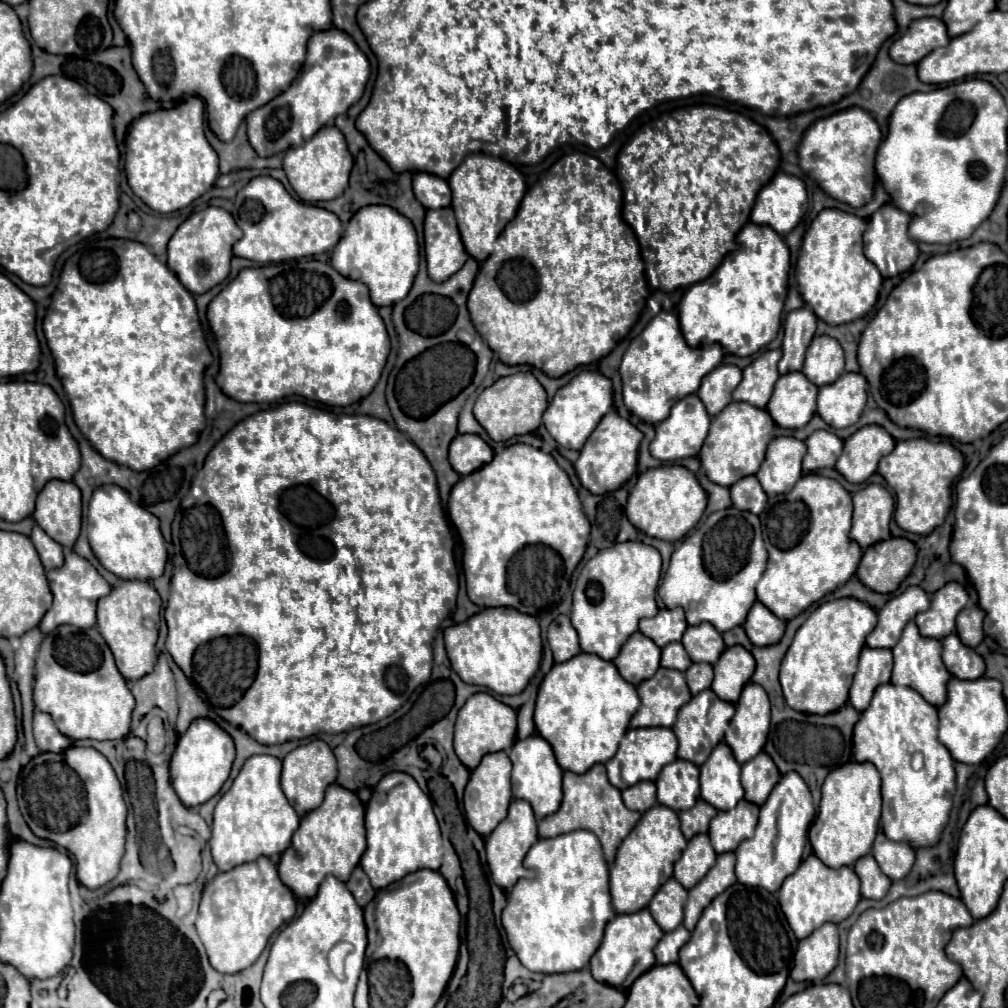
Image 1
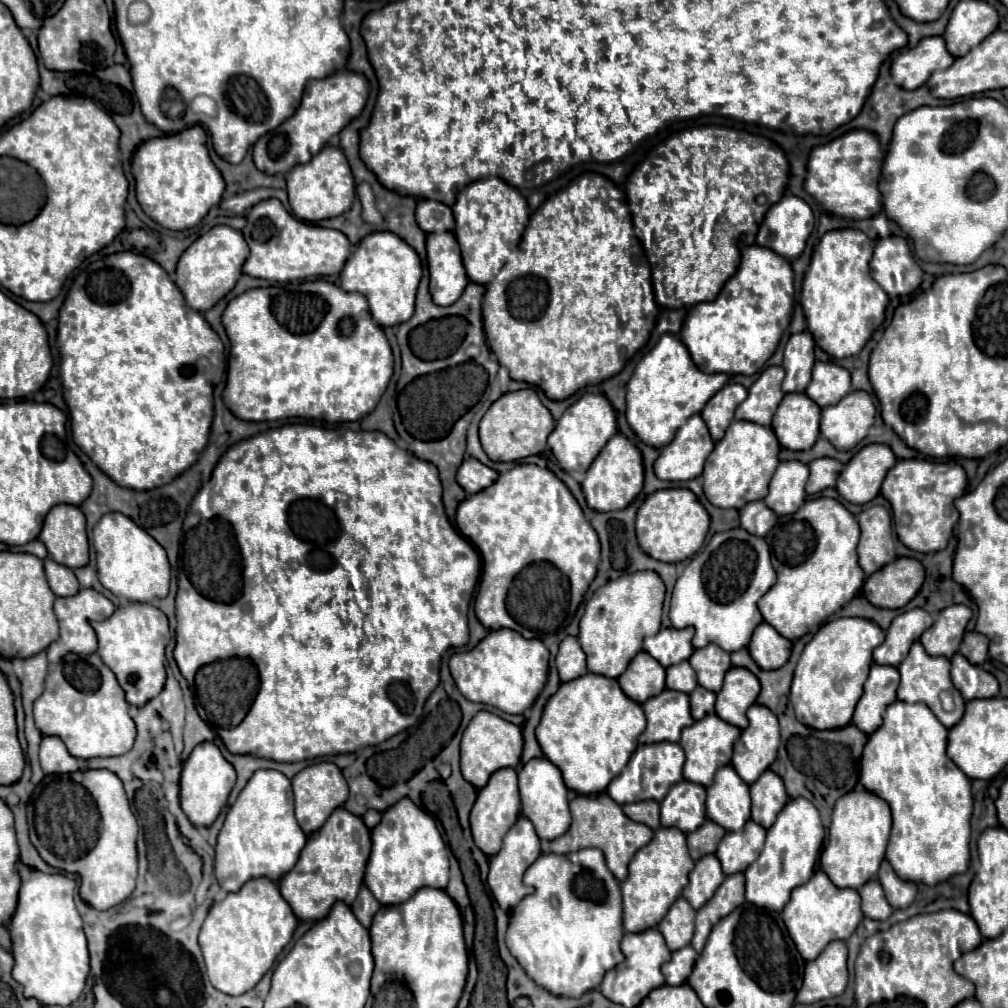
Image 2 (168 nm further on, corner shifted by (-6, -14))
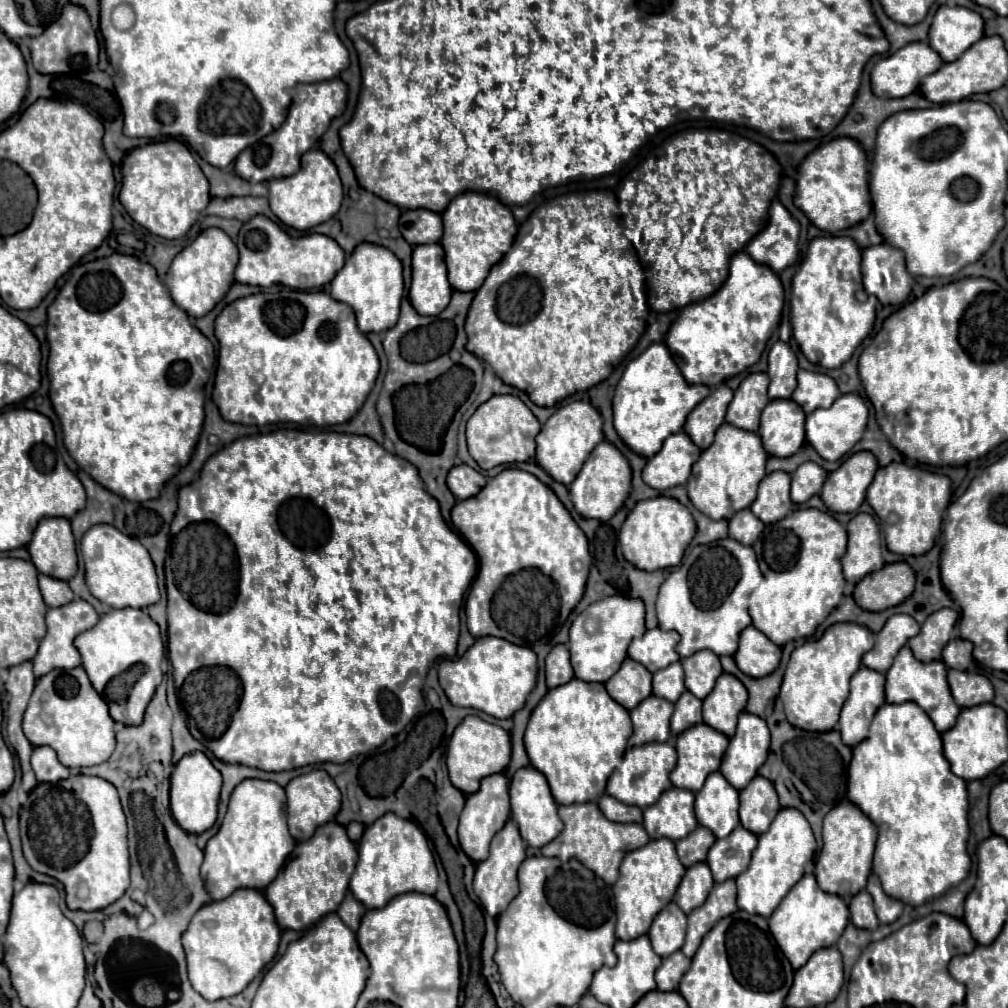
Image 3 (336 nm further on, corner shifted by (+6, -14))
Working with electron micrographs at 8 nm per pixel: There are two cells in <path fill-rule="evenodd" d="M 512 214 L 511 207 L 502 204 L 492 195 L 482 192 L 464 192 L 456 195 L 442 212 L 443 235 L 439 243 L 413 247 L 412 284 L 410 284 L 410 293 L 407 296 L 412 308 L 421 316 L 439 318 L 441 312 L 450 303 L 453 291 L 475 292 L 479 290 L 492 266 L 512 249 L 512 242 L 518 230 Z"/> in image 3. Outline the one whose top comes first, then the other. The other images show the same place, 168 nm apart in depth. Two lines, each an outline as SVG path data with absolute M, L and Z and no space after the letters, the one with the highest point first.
M464 192L456 195L442 212L443 235L439 243L445 253L447 282L453 291L479 290L492 266L512 249L512 242L518 230L512 214L511 207L482 192Z
M432 243L413 247L412 255L412 280L408 299L410 305L421 316L439 318L439 315L450 303L453 289L447 282L447 266L445 253L440 243Z

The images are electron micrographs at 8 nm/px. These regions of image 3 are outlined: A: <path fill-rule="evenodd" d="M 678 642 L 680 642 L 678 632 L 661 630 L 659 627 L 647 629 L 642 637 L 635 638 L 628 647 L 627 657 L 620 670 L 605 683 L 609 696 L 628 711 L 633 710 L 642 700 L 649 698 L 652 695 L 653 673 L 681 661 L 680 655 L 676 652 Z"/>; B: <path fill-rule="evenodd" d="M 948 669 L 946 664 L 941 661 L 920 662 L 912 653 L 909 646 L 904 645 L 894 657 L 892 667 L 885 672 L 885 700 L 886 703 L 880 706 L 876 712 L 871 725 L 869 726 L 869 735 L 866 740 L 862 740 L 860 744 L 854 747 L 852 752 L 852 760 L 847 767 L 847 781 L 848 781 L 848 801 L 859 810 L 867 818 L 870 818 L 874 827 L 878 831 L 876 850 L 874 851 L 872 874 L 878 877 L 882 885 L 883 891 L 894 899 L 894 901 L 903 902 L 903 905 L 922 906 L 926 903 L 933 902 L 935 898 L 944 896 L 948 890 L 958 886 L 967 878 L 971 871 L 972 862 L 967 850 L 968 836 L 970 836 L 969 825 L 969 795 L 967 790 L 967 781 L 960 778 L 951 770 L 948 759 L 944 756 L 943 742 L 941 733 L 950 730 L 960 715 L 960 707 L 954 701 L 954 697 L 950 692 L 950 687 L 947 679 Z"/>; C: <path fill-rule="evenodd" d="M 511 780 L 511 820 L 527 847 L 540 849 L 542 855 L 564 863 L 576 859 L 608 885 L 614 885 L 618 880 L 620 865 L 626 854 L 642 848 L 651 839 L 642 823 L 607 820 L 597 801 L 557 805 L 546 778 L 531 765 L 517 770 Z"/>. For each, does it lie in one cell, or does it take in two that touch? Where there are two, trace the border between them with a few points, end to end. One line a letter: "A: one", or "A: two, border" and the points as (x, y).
A: two, border (627, 657), (641, 663), (652, 673)
B: two, border (886, 703), (913, 701), (941, 732)
C: two, border (559, 805), (556, 810), (562, 823), (561, 831), (552, 841), (549, 841), (540, 849)

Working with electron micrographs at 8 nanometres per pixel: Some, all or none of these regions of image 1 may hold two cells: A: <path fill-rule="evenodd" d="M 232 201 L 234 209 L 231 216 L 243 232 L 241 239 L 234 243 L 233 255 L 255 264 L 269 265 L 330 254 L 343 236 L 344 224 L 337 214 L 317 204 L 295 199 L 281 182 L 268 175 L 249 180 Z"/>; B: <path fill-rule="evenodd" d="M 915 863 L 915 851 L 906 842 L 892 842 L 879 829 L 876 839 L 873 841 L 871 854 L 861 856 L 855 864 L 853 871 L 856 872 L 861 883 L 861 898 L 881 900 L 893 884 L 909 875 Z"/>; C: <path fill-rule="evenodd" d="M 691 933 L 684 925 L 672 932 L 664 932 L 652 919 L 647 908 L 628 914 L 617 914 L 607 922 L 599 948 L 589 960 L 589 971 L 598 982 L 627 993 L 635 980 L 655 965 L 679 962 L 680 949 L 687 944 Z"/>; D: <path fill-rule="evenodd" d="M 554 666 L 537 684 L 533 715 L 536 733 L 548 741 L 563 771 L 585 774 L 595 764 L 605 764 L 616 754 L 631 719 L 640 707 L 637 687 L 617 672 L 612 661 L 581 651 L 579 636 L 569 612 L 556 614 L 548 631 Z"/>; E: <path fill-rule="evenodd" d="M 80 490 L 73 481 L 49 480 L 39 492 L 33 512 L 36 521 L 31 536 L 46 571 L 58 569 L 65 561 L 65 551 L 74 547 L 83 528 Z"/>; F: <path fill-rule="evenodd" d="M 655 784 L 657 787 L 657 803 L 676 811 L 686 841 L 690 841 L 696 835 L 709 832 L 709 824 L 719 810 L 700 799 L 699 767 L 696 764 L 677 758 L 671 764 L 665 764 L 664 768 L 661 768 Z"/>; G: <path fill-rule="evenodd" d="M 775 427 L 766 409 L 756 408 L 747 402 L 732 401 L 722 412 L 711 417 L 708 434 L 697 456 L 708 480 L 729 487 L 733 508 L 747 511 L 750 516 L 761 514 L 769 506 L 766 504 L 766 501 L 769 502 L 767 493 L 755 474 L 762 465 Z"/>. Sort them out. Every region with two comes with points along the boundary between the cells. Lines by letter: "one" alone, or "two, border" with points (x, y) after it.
A: one
B: two, border (871, 854), (879, 869), (892, 881)
C: two, border (665, 933), (653, 948), (657, 964)
D: two, border (581, 653), (577, 653), (566, 661), (556, 664)
E: two, border (36, 525), (39, 525), (66, 549)
F: two, border (699, 797), (691, 807), (676, 812)
G: two, border (754, 475), (745, 475), (728, 486)

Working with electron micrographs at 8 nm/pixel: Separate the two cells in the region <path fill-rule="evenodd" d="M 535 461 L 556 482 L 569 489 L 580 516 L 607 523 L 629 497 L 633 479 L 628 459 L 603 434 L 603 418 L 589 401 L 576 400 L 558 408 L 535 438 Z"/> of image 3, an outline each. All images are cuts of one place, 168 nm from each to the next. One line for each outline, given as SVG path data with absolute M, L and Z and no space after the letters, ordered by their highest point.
M576 400L558 408L554 415L541 425L540 433L535 438L535 461L556 482L567 488L576 479L584 462L599 442L605 440L603 418L589 401Z
M606 439L599 442L584 462L576 479L570 483L569 497L580 516L607 523L629 497L633 472L628 459Z

